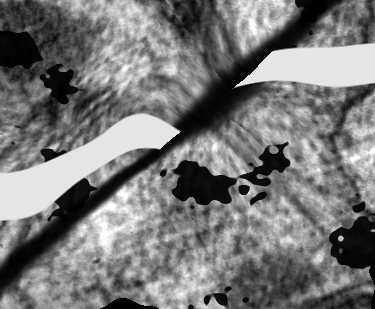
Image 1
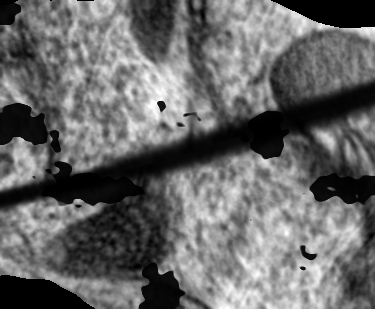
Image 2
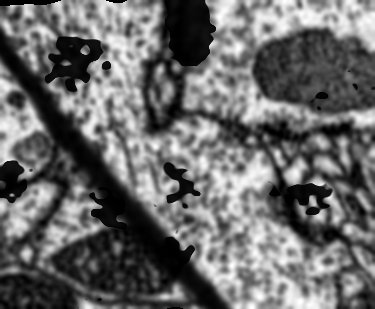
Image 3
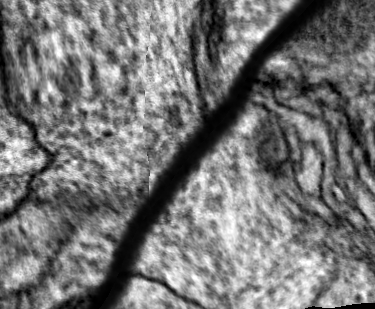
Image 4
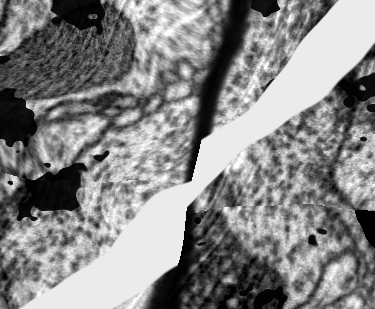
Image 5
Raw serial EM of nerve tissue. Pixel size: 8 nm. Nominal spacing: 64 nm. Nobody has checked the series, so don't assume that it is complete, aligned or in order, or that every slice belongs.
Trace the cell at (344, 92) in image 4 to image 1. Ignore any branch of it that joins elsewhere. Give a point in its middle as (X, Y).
(17, 116)

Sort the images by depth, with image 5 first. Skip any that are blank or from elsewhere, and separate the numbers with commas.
5, 2, 3, 4, 1

